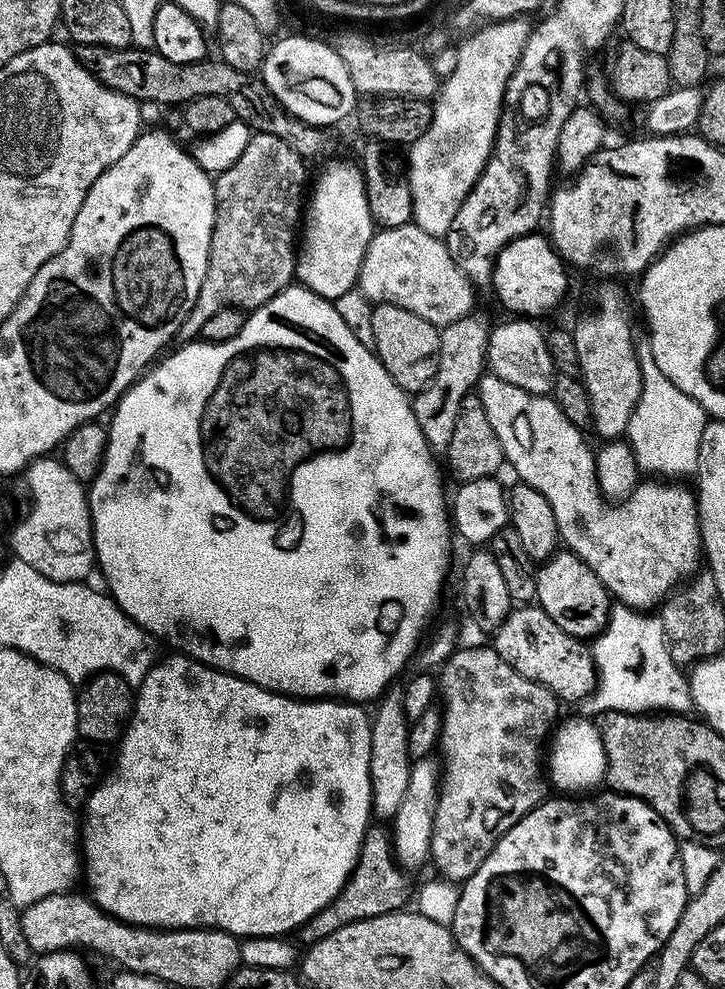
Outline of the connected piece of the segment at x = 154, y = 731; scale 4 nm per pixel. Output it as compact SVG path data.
M168 654L168 655L172 655L172 656L168 656L168 657L166 657L166 658L165 658L165 660L164 660L164 657L163 657L163 659L161 659L161 660L160 660L160 661L159 661L159 662L157 662L157 663L155 663L155 664L153 664L153 666L152 666L152 669L151 669L151 670L150 670L150 671L149 671L149 672L148 672L148 673L147 673L147 674L146 674L146 678L145 678L145 679L144 679L144 680L143 680L143 681L142 681L142 683L140 683L140 684L139 684L139 686L138 686L138 687L137 687L137 688L136 688L136 689L135 689L135 692L134 692L134 703L133 703L133 705L132 705L132 718L131 718L131 720L129 720L129 721L128 721L128 726L127 726L127 728L125 728L125 729L124 729L124 735L123 735L123 736L121 736L121 737L120 737L120 739L119 739L119 741L118 741L118 749L119 749L119 748L120 748L120 753L118 753L118 754L117 754L117 756L116 756L116 772L112 772L112 771L109 771L109 772L108 772L108 773L107 773L107 775L105 775L105 776L104 776L104 777L103 777L103 779L101 779L101 781L100 781L100 783L99 783L99 784L97 784L97 785L96 785L96 788L95 788L95 790L93 790L93 791L92 791L92 792L91 792L91 793L90 793L90 795L88 795L88 802L87 802L87 804L85 804L85 805L84 805L84 807L83 807L83 809L82 809L82 872L83 872L83 875L84 875L84 876L85 876L85 877L86 877L86 880L87 880L87 876L88 876L88 884L89 884L89 886L90 886L90 887L92 887L92 892L91 892L91 891L90 891L90 899L92 899L92 900L93 900L93 902L94 902L94 903L96 903L96 904L97 904L97 905L98 905L98 906L99 906L99 908L101 908L101 910L103 910L103 911L104 911L104 912L108 912L108 913L110 913L110 914L111 914L111 915L112 915L112 916L117 916L117 918L118 918L118 919L120 919L120 920L125 920L125 922L126 922L126 923L128 923L128 924L139 924L139 925L140 925L140 927L141 927L141 928L199 928L199 927L201 927L201 926L203 926L203 927L205 927L205 928L221 928L221 930L222 930L222 931L223 931L223 932L231 932L231 933L232 933L232 935L233 935L233 936L235 936L235 937L237 937L237 938L247 938L247 937L250 937L250 936L283 936L283 937L287 937L287 936L288 936L288 935L289 935L289 934L292 934L292 933L295 933L295 932L296 932L296 931L297 931L297 930L299 930L299 928L301 928L301 926L303 926L303 924L305 924L305 923L306 923L306 922L307 922L307 921L308 921L308 919L310 919L310 918L311 918L311 916L313 916L313 915L314 915L314 914L318 914L318 910L322 910L322 909L323 909L323 908L324 908L324 907L326 907L326 905L328 905L328 904L329 904L329 903L330 903L330 901L332 901L332 899L334 899L334 898L335 898L335 897L336 897L336 896L337 896L337 895L338 895L338 893L340 893L340 892L341 892L341 891L342 891L342 889L343 889L343 888L344 888L344 883L345 883L345 882L346 882L346 881L348 881L348 875L350 875L350 874L351 874L351 872L352 872L352 871L353 871L353 870L354 870L354 866L355 866L355 865L356 865L356 863L357 863L357 862L358 862L358 858L359 858L359 857L360 857L360 848L361 848L361 847L362 847L362 845L364 845L364 834L365 834L365 832L367 832L367 831L368 831L368 829L369 829L369 827L370 827L370 821L368 821L368 816L369 816L369 820L370 820L370 817L371 817L371 816L372 816L372 815L373 815L373 810L372 810L372 786L371 786L371 784L370 784L370 726L371 726L371 725L372 725L372 722L371 722L371 719L370 719L370 716L369 716L369 713L368 713L368 712L367 712L367 711L366 711L366 712L365 712L365 713L364 713L364 712L363 712L363 710L362 710L362 709L360 709L360 708L363 708L363 707L361 707L361 705L360 705L360 704L359 704L359 703L356 703L356 702L345 702L345 701L343 701L343 700L341 700L341 699L339 699L339 698L325 698L325 699L322 699L322 700L302 700L302 699L299 699L299 698L293 698L293 697L290 697L290 696L279 696L279 694L278 694L278 693L276 693L276 692L271 692L271 691L270 691L270 690L266 690L266 689L265 689L265 688L263 688L263 687L262 687L262 686L258 686L258 685L257 685L257 684L255 684L255 683L254 683L254 682L250 682L250 681L249 681L249 680L243 680L243 679L242 679L242 678L241 678L241 677L240 677L240 676L233 676L233 675L232 675L232 673L231 673L231 672L219 672L219 670L218 670L218 669L217 669L217 668L211 668L211 667L210 667L210 666L206 666L206 665L205 665L205 664L200 664L200 663L199 663L199 662L197 662L197 660L192 660L192 659L190 659L190 658L189 658L189 657L188 657L188 656L185 656L185 655L183 655L183 654Z

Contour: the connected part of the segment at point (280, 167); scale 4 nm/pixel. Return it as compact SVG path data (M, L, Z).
M258 132L249 135L246 150L242 150L238 162L215 177L216 224L212 228L208 269L206 278L202 278L202 290L198 290L198 298L180 327L178 336L181 341L195 341L202 326L210 317L218 314L220 308L260 308L293 283L298 255L298 229L302 224L306 185L309 183L308 172L300 156L301 153L282 142L282 138Z

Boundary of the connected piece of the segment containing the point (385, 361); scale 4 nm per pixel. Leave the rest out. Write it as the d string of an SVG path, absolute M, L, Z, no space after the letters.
M377 304L373 307L374 351L382 366L394 378L394 382L405 394L415 394L428 385L438 370L440 357L440 328L402 310L393 304Z

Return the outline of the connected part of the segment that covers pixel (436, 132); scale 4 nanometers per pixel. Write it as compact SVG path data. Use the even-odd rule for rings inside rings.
M524 18L489 22L465 35L458 44L458 66L454 74L443 77L432 104L432 121L430 126L413 144L406 148L406 167L410 192L414 202L412 219L426 234L443 237L458 214L458 206L470 194L470 190L484 173L492 147L496 144L496 135L500 129L500 117L504 115L504 95L506 86L520 61L522 50L528 41L529 21Z

